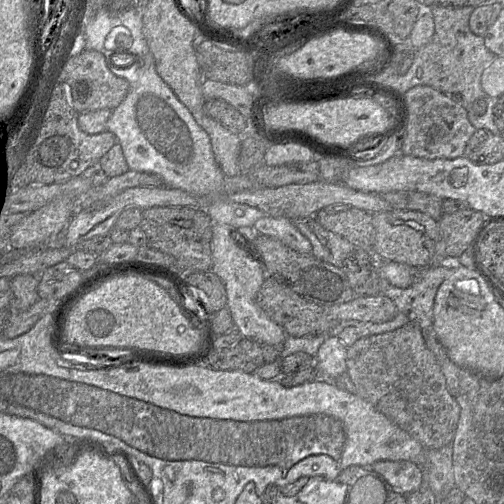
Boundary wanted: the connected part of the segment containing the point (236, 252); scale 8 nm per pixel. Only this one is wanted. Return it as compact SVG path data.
M213 223L211 271L222 280L225 286L226 307L232 315L234 326L239 329L243 338L268 345L282 345L287 337L285 331L269 318L257 302L257 294L266 278L266 271L261 261L252 258L236 244L235 239L240 233L249 234L252 243L259 235L262 235L255 230L254 225L252 227L234 228L226 224Z

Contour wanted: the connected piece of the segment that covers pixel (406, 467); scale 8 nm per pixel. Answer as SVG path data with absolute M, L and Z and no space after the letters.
M377 461L371 468L403 495L409 495L424 485L422 467L411 461Z

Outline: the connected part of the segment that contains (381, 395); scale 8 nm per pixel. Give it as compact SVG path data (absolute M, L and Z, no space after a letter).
M409 321L396 330L359 338L347 348L346 365L346 372L354 382L357 393L425 449L437 449L452 443L460 416L460 406L449 393L441 367L427 347L417 323Z

